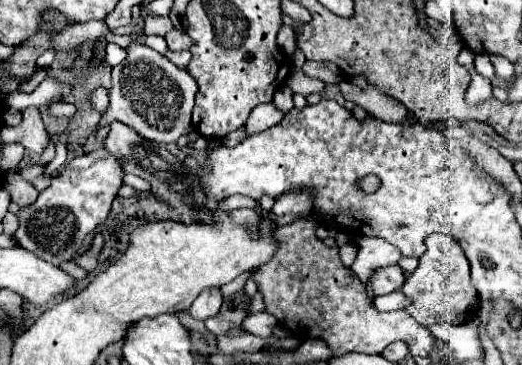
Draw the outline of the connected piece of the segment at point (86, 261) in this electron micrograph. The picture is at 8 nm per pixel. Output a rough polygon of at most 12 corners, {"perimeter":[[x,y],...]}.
{"perimeter":[[100,232],[84,254],[74,255],[72,262],[92,272],[98,266],[98,254],[104,246]]}

